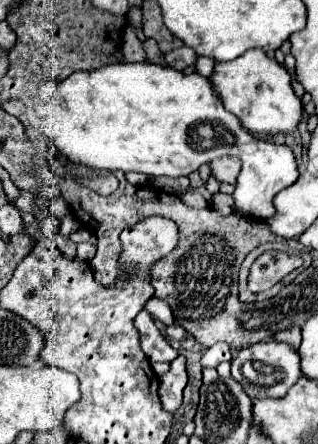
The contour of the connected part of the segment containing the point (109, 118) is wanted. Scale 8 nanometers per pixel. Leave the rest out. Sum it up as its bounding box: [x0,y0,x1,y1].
[18,64,298,218]

